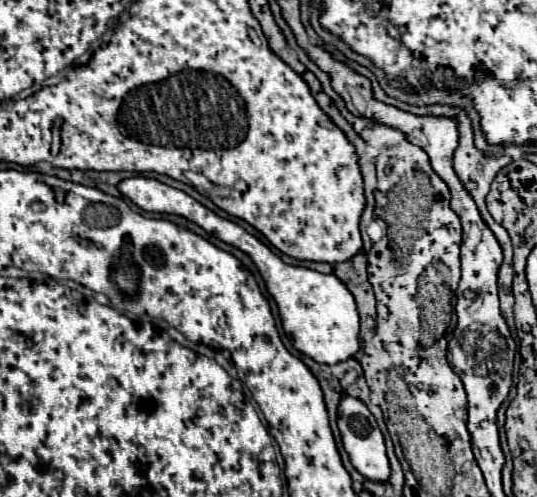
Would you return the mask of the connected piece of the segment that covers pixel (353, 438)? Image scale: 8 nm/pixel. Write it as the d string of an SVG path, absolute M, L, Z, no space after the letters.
M350 395L342 397L338 405L338 429L342 435L342 445L346 453L350 455L350 461L356 467L356 471L362 473L370 481L386 481L390 477L390 463L386 457L384 437L378 429L374 415L368 411L368 407L360 399L354 399Z

